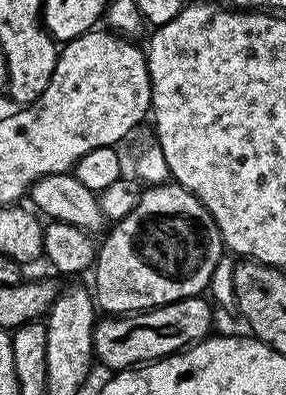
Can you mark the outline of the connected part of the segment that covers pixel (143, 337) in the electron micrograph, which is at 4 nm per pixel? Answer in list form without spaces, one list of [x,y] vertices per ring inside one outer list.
[[[193,296],[165,304],[163,308],[152,308],[148,312],[102,319],[94,325],[94,354],[97,363],[107,364],[110,370],[121,370],[141,366],[151,360],[161,360],[199,340],[205,340],[213,329],[210,327],[214,324],[214,312],[206,298]]]

